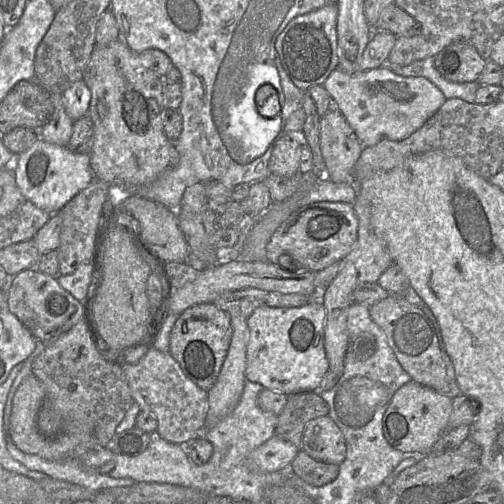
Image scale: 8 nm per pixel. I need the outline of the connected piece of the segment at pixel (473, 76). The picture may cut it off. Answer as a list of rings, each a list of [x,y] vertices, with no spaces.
[[[456,41],[434,56],[434,66],[446,79],[455,83],[477,81],[486,61],[469,42]]]

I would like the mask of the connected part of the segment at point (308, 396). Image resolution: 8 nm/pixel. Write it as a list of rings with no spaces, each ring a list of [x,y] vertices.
[[[318,391],[288,395],[287,403],[277,415],[275,436],[290,442],[302,450],[302,433],[306,424],[318,417],[328,415],[329,407]]]

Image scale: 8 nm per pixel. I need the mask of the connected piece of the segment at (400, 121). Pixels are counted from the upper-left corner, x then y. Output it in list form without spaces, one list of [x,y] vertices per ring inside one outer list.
[[[388,66],[348,74],[341,69],[334,69],[325,82],[325,90],[332,99],[332,104],[346,118],[364,147],[375,146],[382,141],[406,139],[420,129],[446,102],[442,91],[424,77],[404,77],[394,73]]]

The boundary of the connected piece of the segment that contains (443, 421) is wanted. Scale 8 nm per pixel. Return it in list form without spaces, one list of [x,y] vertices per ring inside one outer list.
[[[410,380],[394,393],[382,417],[385,439],[401,452],[426,454],[447,430],[453,410],[451,399],[448,395]]]

